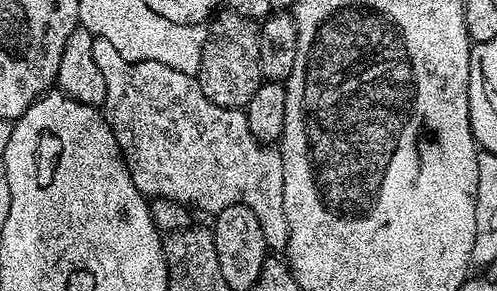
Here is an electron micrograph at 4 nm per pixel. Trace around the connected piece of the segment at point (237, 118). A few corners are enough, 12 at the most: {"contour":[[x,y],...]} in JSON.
{"contour":[[94,38],[142,195],[247,205],[289,245],[283,157],[196,78]]}

